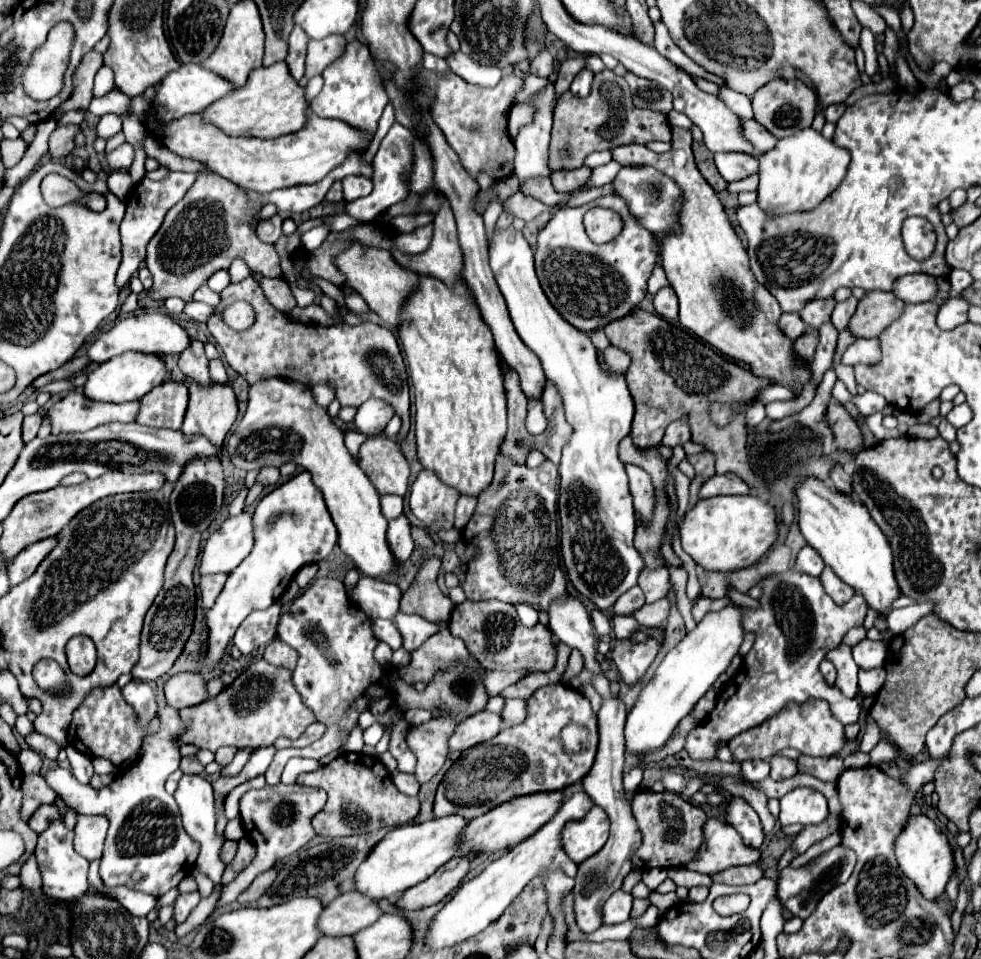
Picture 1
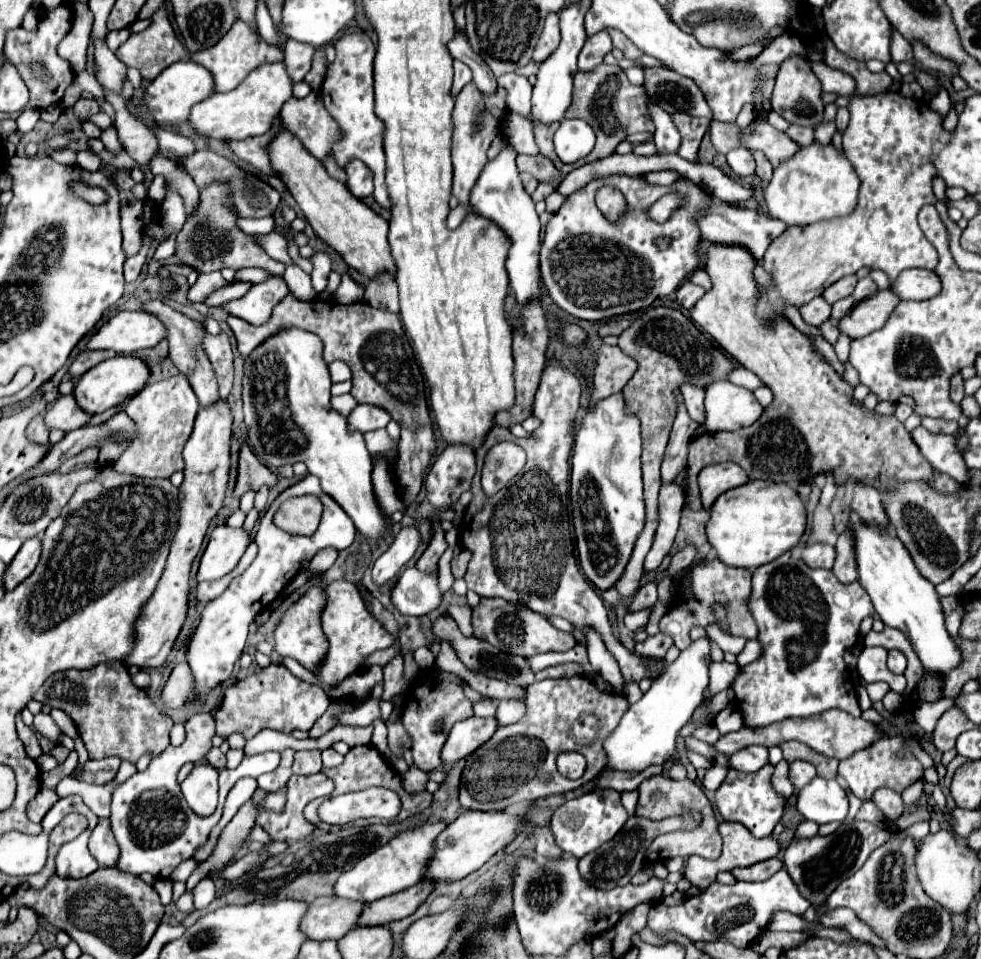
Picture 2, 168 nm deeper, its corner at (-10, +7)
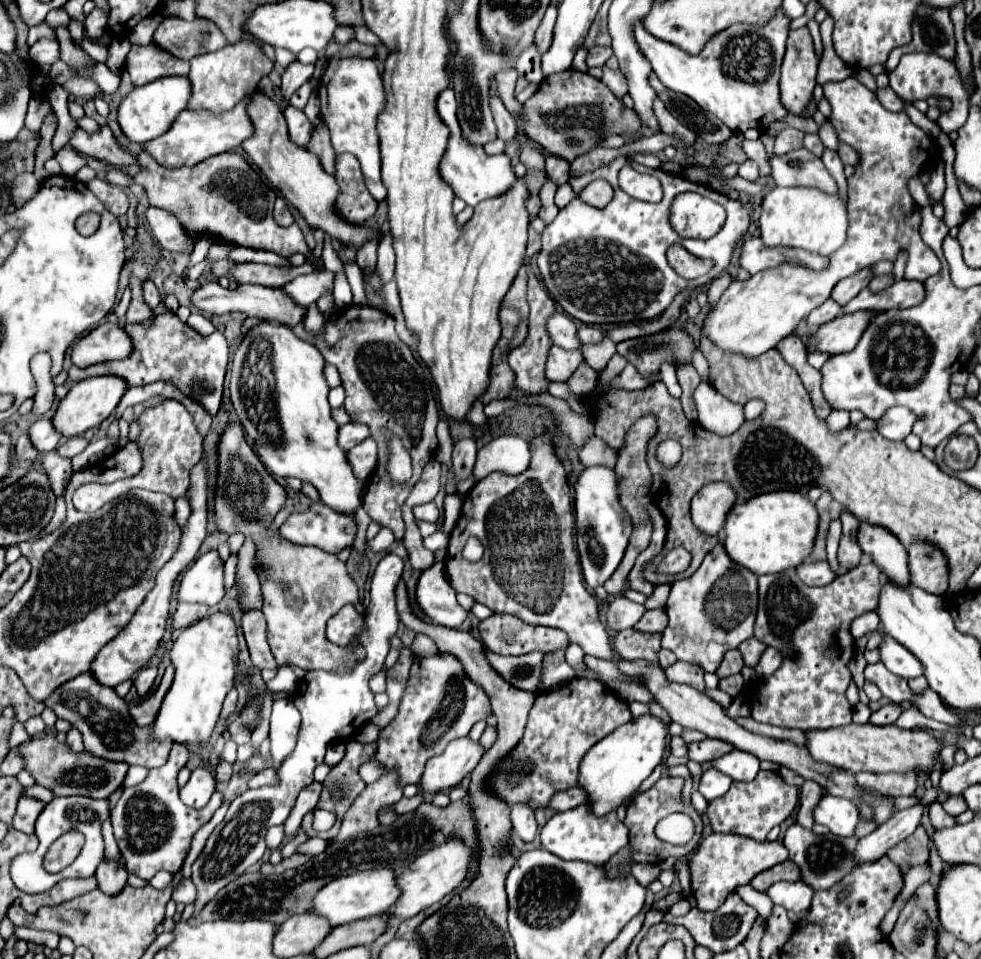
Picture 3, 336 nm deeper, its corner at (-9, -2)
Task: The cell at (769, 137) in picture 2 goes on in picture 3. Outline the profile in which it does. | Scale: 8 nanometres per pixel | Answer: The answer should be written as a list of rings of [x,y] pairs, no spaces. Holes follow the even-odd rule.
[[[805,148],[791,150],[783,156],[771,156],[773,180],[777,186],[815,186],[825,192],[835,192],[837,184],[823,166],[821,158]]]

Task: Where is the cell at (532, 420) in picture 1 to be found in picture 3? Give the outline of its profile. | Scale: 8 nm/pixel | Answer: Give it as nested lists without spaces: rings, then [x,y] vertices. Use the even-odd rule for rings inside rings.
[[[497,436],[485,444],[477,454],[477,464],[473,470],[475,482],[481,482],[487,474],[501,470],[507,474],[521,474],[527,470],[529,444],[521,436]]]

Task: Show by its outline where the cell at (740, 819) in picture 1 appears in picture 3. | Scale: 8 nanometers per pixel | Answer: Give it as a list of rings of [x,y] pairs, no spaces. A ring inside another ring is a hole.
[[[761,770],[755,780],[751,782],[733,782],[729,792],[721,798],[709,802],[707,816],[711,820],[713,832],[731,832],[749,836],[757,842],[763,842],[773,826],[779,826],[797,806],[799,790],[795,786],[789,786],[783,782],[783,778],[777,772]]]

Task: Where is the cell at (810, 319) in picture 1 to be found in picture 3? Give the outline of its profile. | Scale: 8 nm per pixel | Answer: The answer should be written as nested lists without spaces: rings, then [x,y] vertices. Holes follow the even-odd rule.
[[[867,268],[867,270],[859,270],[859,274],[853,274],[853,276],[841,280],[841,282],[833,288],[831,298],[833,298],[837,304],[845,306],[849,300],[853,300],[853,298],[869,284],[871,278],[873,278],[873,274],[871,274],[869,268]]]

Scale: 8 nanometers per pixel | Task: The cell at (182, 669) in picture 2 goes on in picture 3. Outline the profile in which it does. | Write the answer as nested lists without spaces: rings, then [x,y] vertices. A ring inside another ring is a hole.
[[[167,666],[159,688],[147,700],[143,700],[141,704],[131,706],[131,716],[135,718],[135,722],[139,722],[139,726],[145,726],[145,724],[153,724],[155,722],[155,718],[157,718],[157,714],[161,710],[163,698],[169,692],[169,686],[173,684],[173,676],[175,676],[175,668],[173,666]]]

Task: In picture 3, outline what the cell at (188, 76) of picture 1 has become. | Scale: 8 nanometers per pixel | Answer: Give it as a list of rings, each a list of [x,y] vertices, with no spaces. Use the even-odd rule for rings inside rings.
[[[165,76],[155,82],[149,82],[147,86],[139,86],[119,104],[121,130],[133,142],[149,142],[171,128],[179,112],[187,108],[189,98],[191,98],[191,82],[187,76]]]

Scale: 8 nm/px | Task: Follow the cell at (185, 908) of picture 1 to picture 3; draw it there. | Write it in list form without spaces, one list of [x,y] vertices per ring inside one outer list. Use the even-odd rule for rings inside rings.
[[[185,882],[179,890],[173,890],[173,900],[183,904],[193,904],[197,900],[197,888],[193,886],[193,882]]]

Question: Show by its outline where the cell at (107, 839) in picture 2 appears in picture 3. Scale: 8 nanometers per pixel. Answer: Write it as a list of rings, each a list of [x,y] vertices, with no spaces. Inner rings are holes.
[[[103,858],[101,864],[97,866],[95,878],[97,878],[97,884],[103,886],[105,894],[117,894],[117,890],[123,890],[123,886],[127,884],[127,872],[123,864],[107,858]]]

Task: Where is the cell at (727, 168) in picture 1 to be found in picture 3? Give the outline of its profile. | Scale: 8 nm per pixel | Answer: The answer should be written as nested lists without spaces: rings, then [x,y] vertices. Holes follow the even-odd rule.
[[[745,160],[743,164],[739,164],[739,176],[741,176],[741,178],[745,178],[745,180],[751,180],[751,182],[755,182],[755,180],[759,178],[759,170],[757,170],[755,162],[751,162],[751,160]]]

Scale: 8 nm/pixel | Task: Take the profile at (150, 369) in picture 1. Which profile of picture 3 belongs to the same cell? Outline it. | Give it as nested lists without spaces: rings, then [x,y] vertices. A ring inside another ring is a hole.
[[[95,376],[95,378],[87,378],[77,382],[69,394],[59,402],[59,408],[53,416],[53,424],[55,428],[65,436],[79,436],[83,432],[87,432],[89,428],[97,428],[105,418],[109,418],[113,414],[113,410],[117,408],[119,400],[123,398],[127,390],[127,382],[123,378],[117,376]]]

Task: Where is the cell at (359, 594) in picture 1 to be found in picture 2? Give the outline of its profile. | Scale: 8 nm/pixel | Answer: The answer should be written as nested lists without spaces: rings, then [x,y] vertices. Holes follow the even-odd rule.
[[[406,569],[392,591],[392,603],[402,615],[428,615],[440,607],[442,599],[444,595],[438,587],[438,569]]]

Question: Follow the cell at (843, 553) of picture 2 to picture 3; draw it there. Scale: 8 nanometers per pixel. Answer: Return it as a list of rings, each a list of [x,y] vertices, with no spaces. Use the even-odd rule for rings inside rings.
[[[843,512],[841,514],[841,524],[843,524],[843,534],[841,534],[837,558],[839,558],[841,572],[849,572],[855,566],[859,566],[859,560],[861,560],[861,554],[863,554],[859,544],[857,544],[859,520],[851,512]]]

